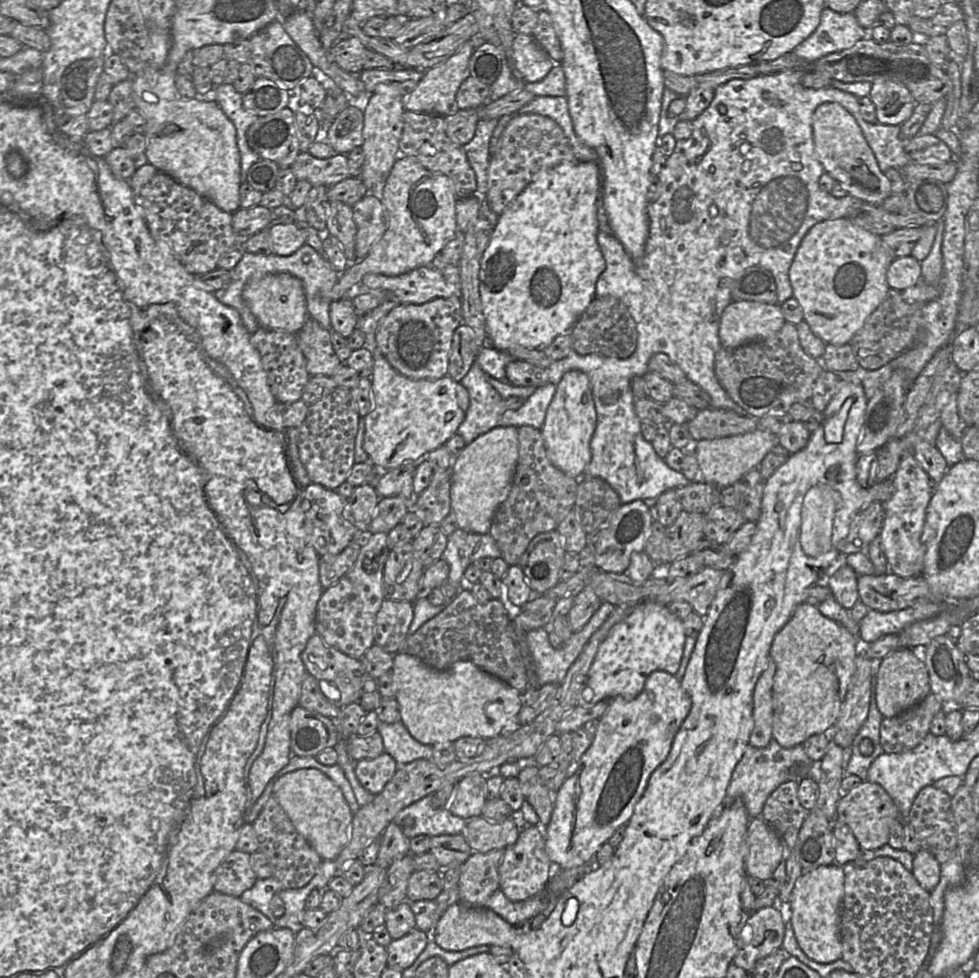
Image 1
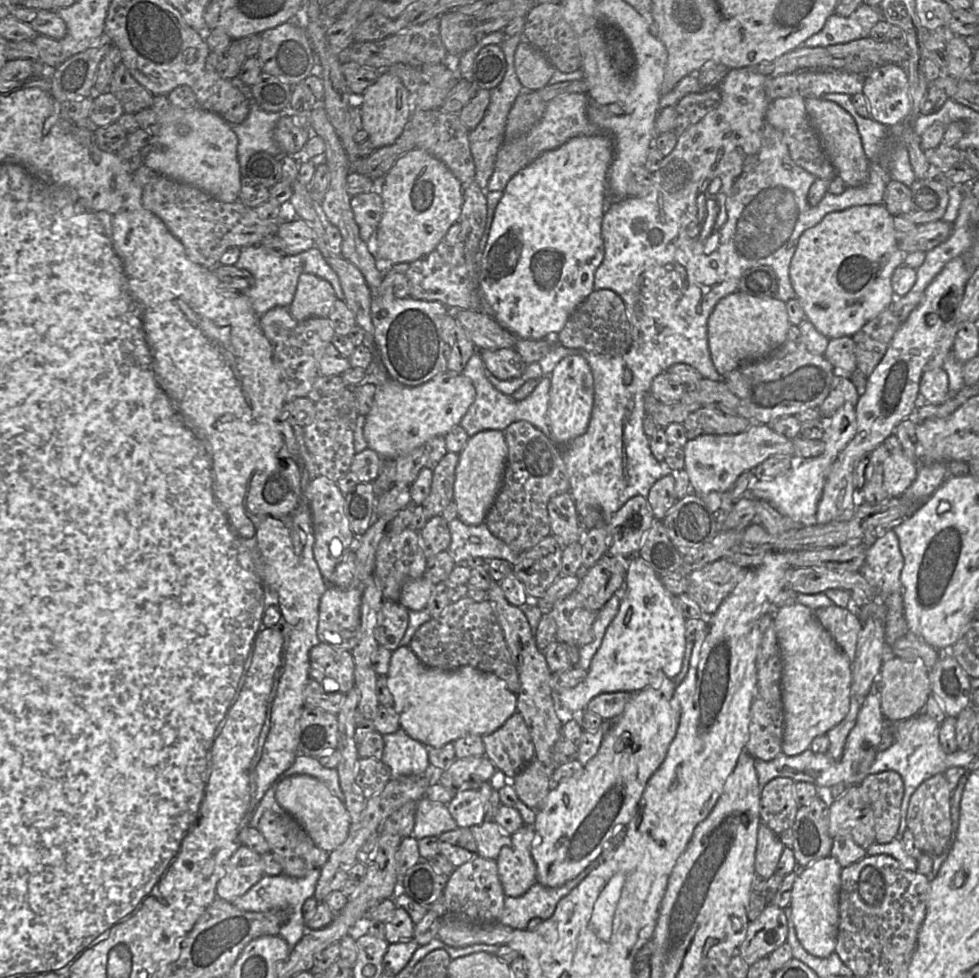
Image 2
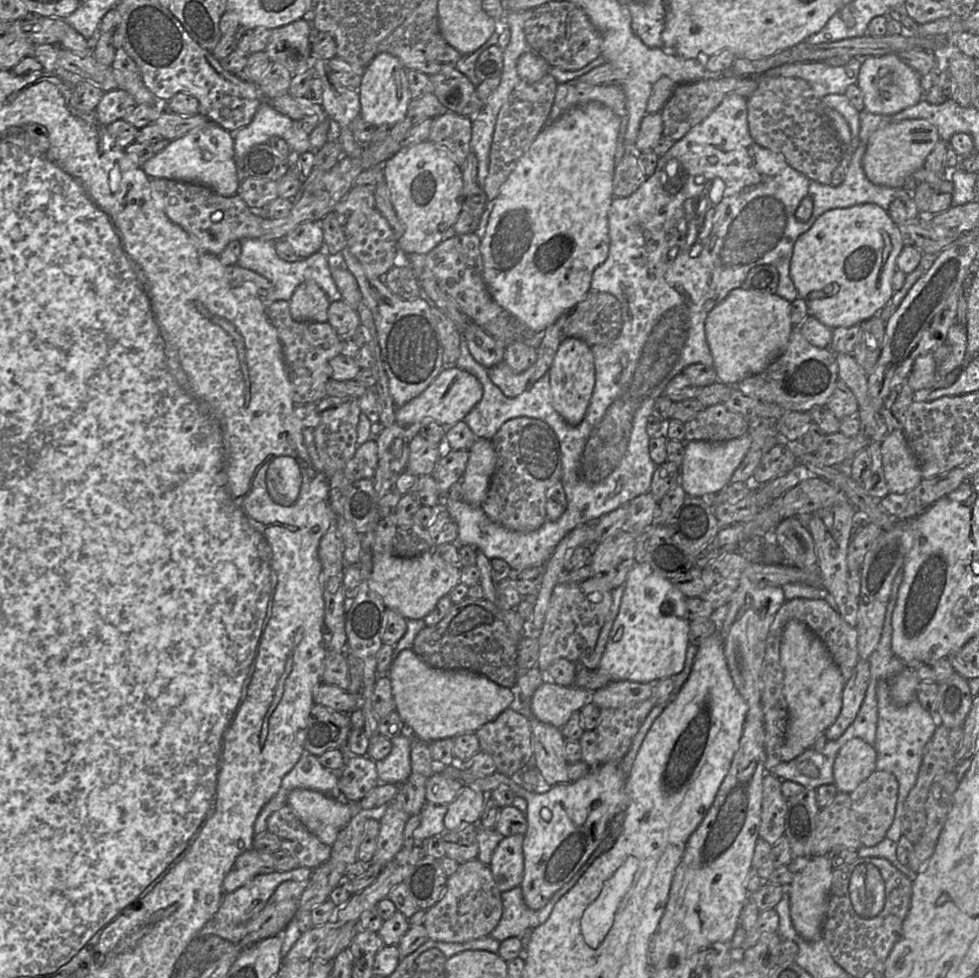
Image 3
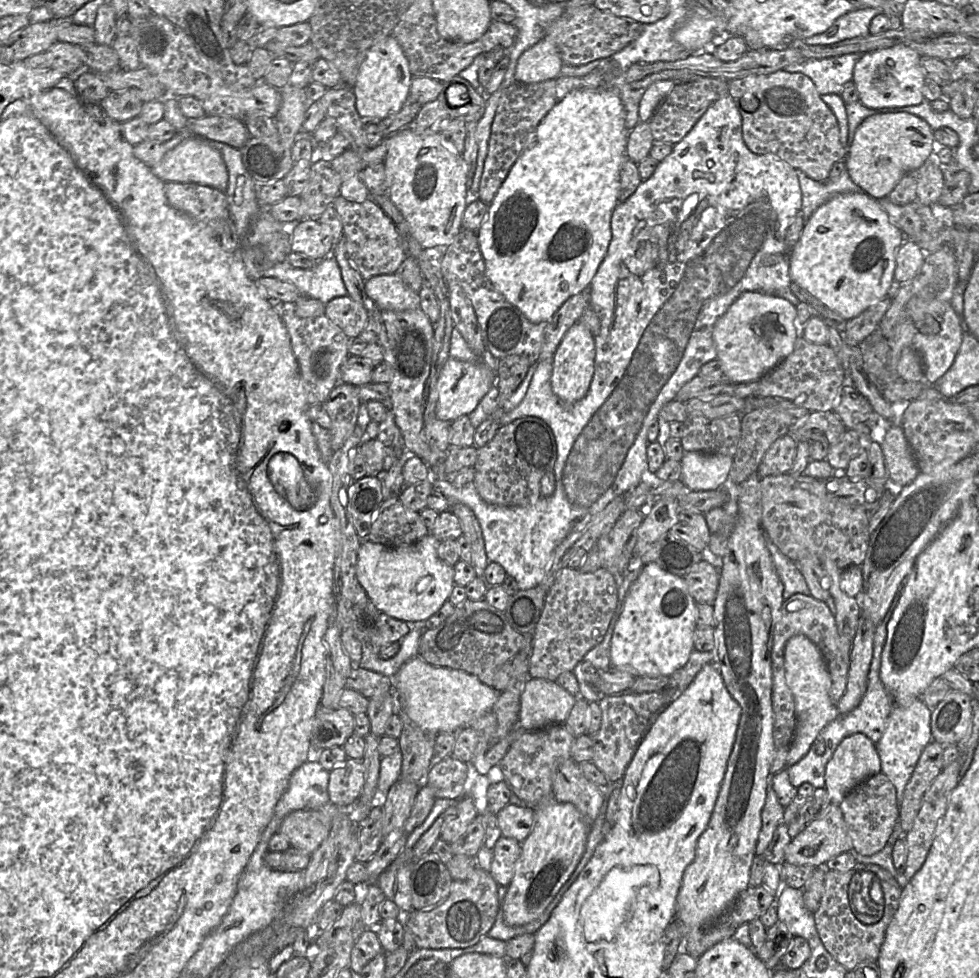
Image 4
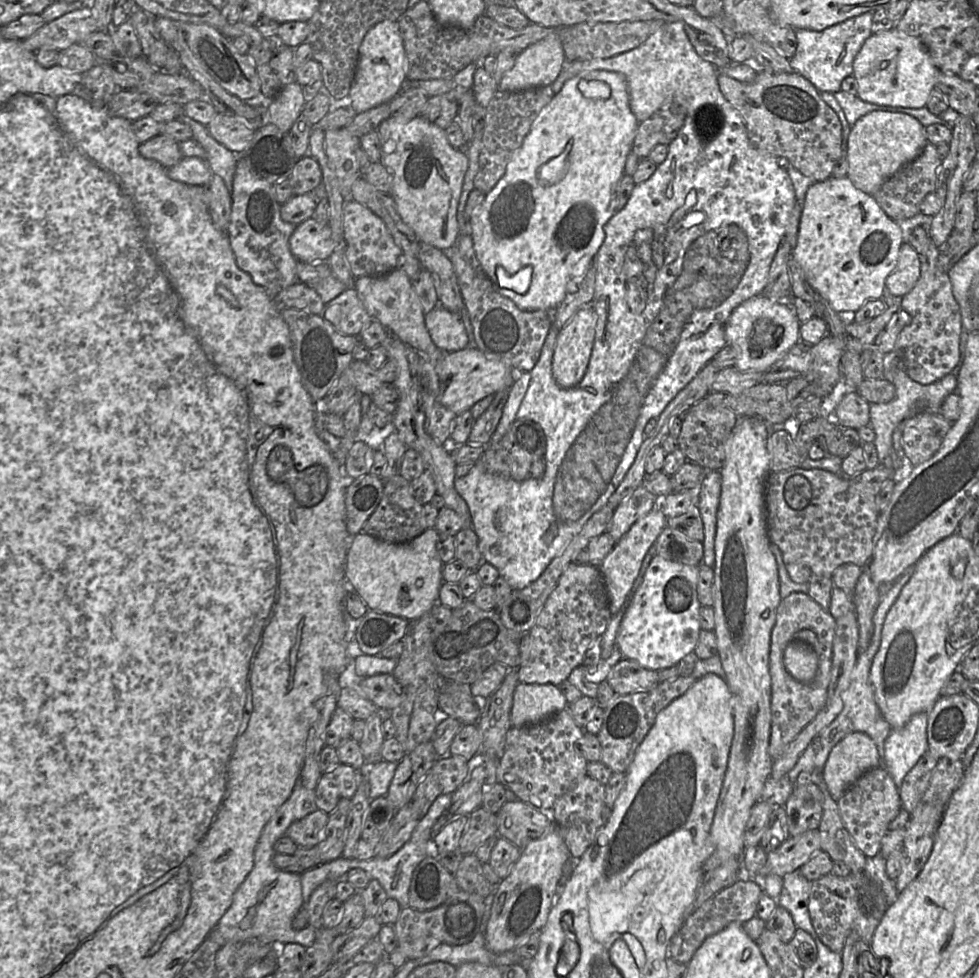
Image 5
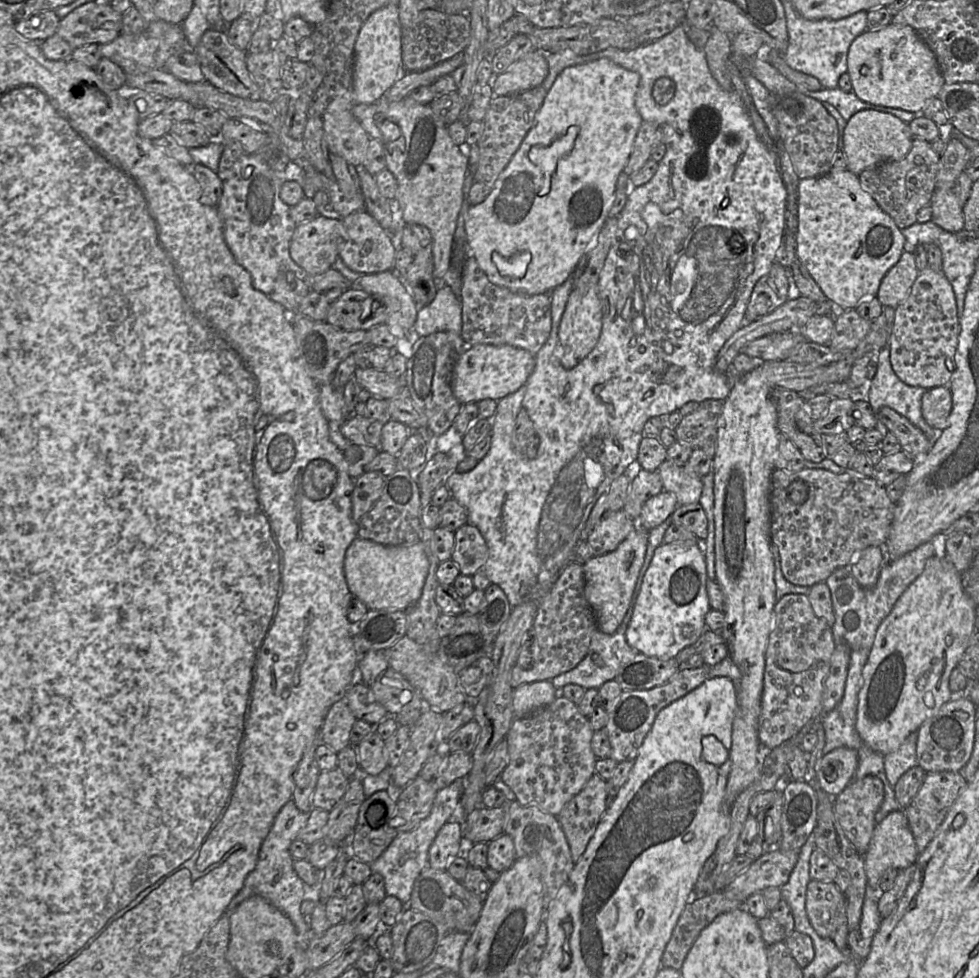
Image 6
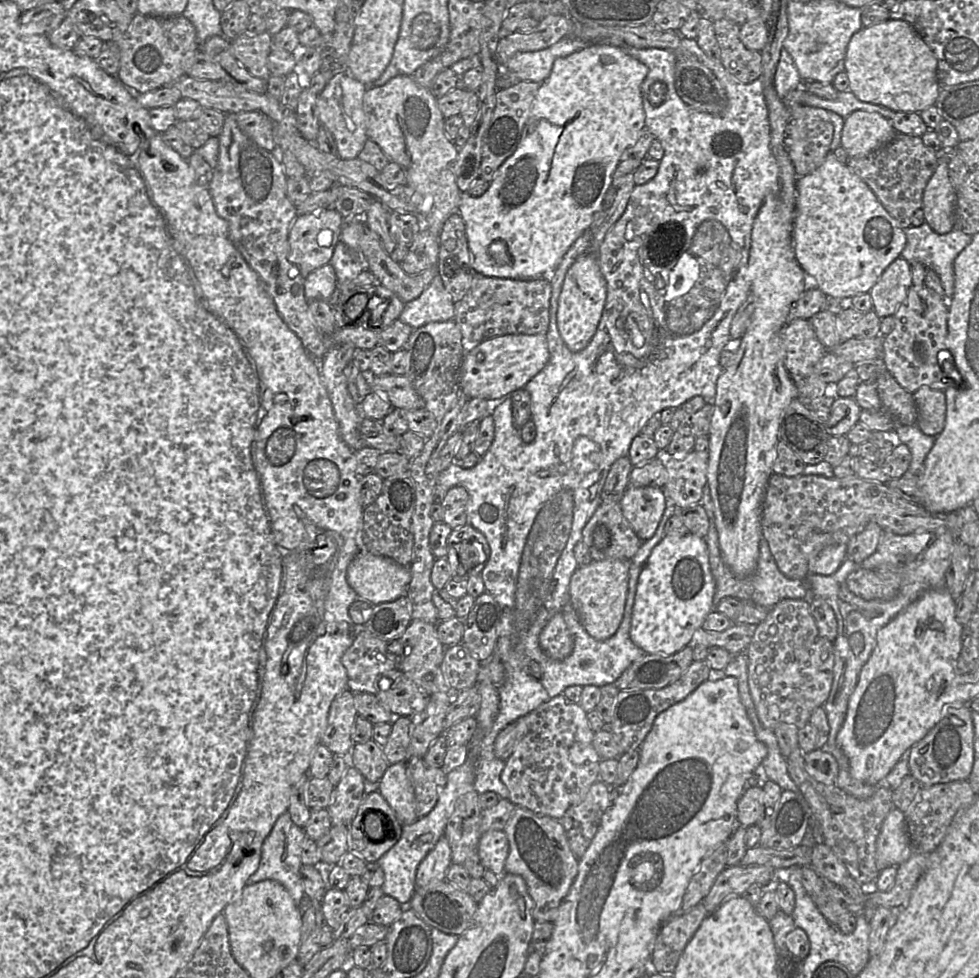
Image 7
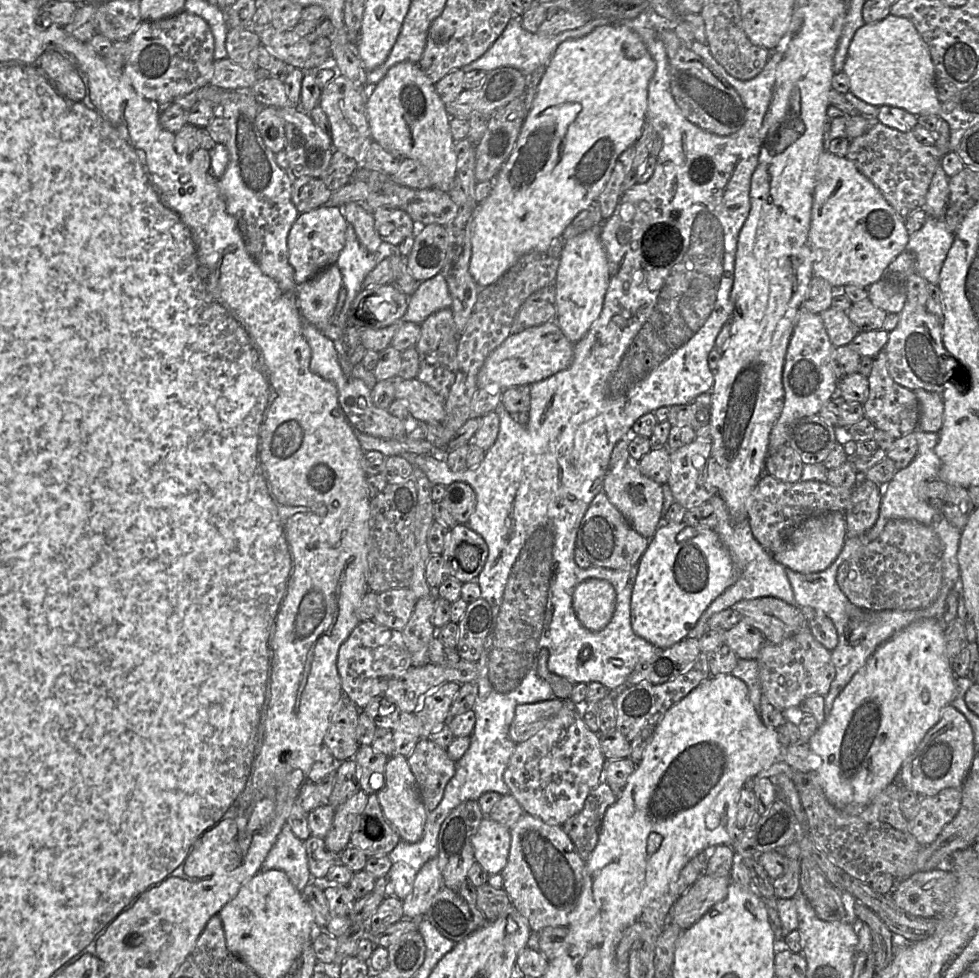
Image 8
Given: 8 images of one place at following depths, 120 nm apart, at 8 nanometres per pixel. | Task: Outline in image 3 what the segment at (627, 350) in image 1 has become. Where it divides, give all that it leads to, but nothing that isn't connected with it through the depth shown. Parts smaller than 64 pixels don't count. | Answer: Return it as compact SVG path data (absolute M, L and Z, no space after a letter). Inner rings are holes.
M589 291L570 312L565 314L564 337L578 338L590 347L613 342L622 329L622 311L612 294Z

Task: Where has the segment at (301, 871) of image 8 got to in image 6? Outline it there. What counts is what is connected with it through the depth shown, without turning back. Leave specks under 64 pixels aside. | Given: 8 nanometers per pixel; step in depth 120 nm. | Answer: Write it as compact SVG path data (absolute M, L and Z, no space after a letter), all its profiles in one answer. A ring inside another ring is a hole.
M292 799L282 807L261 845L255 867L245 879L241 889L230 901L225 914L230 914L245 899L252 896L261 896L292 921L298 935L301 937L301 943L309 939L309 918L305 918L300 910L304 900L304 883L294 870L294 859L290 854L290 845L297 839L308 818L309 813L301 812Z

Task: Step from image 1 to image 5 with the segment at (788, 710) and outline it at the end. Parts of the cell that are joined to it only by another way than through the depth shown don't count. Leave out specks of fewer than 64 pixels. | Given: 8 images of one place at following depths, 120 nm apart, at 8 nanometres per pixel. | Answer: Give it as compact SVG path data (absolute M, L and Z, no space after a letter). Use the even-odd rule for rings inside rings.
M793 641L784 651L784 665L790 675L803 683L810 683L818 671L818 655L807 643Z

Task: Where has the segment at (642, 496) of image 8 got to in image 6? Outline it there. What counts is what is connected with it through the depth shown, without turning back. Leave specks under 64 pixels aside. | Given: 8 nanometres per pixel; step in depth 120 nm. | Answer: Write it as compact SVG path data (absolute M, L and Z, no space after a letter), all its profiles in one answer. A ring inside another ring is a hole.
M663 490L643 504L637 525L650 531L669 518L678 506L676 495Z

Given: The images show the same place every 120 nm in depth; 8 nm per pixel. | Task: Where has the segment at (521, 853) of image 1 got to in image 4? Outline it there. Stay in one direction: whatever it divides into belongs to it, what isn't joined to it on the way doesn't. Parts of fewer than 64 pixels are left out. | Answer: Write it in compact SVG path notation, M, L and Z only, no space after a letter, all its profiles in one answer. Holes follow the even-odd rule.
M501 835L493 847L490 874L498 885L508 886L514 874L514 865L521 854L521 844Z

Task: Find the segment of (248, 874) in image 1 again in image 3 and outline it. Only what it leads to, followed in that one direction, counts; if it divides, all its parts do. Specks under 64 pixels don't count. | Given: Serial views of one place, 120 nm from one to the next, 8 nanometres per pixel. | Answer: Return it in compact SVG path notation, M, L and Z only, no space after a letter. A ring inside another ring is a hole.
M248 849L238 855L233 862L222 882L222 892L223 894L231 893L256 876L274 871L275 865L272 854Z

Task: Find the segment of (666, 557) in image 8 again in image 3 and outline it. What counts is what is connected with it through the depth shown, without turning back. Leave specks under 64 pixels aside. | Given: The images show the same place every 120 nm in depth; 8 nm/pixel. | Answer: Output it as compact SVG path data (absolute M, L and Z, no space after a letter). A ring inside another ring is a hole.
M635 563L624 586L619 612L597 670L608 677L609 682L655 683L676 676L684 668L690 644L687 597L647 563Z

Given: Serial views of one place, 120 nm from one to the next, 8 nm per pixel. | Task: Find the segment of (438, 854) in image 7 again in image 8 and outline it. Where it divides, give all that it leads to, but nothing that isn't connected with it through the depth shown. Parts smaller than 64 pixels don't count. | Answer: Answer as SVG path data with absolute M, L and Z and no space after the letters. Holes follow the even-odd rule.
M438 858L427 861L416 875L413 889L402 901L404 918L424 917L434 895L443 887Z

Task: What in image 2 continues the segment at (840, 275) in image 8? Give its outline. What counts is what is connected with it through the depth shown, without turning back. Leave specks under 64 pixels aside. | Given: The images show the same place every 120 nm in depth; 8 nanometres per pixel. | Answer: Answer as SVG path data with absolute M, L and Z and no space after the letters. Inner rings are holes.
M885 204L860 205L847 208L842 211L833 211L826 214L815 226L806 229L799 237L795 253L791 259L789 267L789 278L796 293L806 319L827 338L839 338L842 336L853 336L865 323L879 314L883 309L890 306L893 290L891 286L891 275L896 267L904 263L904 258L908 252L903 251L898 246L898 241L894 237L893 217L885 207Z

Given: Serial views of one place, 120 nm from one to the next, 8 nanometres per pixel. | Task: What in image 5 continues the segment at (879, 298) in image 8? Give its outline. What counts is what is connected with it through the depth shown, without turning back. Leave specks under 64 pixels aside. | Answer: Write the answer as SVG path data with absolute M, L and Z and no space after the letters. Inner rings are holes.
M909 242L902 243L897 264L885 279L885 288L895 297L902 297L914 287L919 275L919 254Z

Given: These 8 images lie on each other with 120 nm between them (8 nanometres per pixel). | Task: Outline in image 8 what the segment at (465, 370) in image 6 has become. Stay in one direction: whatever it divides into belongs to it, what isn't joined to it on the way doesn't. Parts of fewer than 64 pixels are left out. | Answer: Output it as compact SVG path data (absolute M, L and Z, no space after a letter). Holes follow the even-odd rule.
M555 320L511 334L486 359L477 375L479 389L498 385L502 390L532 385L567 369L574 357L574 344L564 335Z

